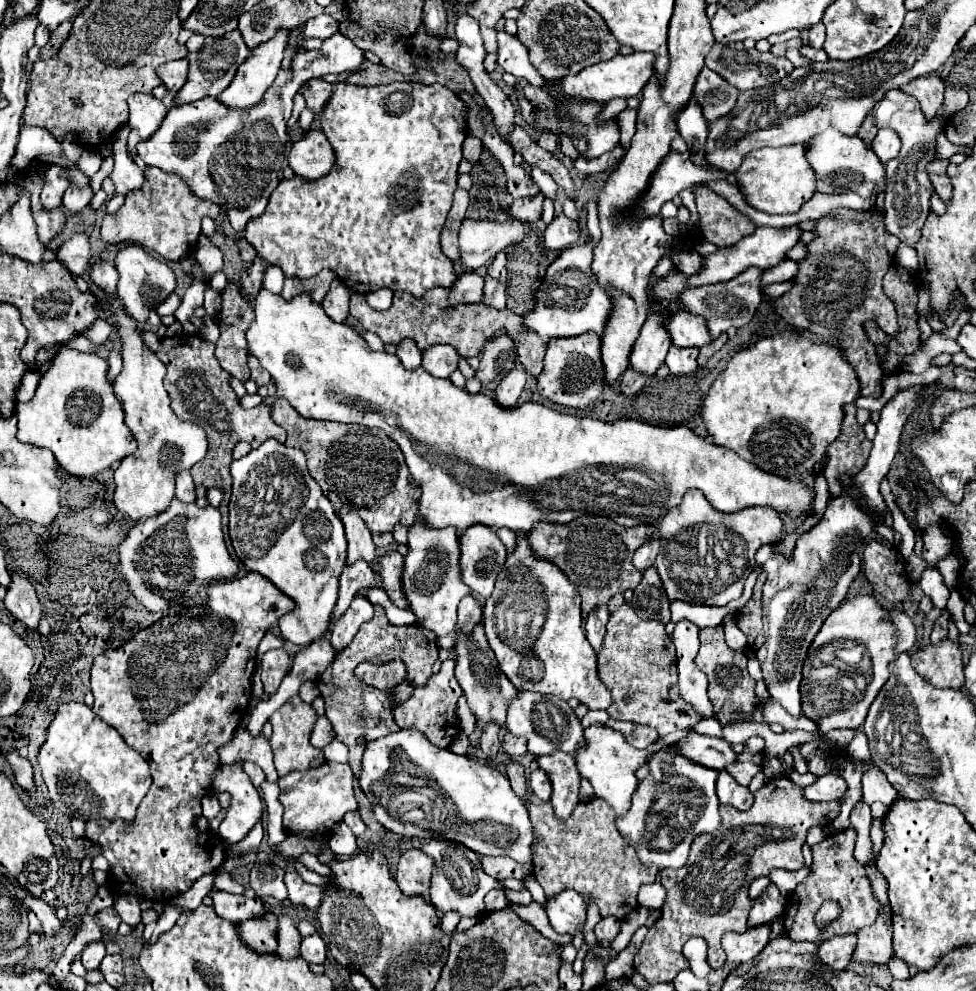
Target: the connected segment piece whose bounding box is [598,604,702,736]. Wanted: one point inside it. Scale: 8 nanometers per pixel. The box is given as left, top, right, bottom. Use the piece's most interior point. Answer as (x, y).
(637, 663)

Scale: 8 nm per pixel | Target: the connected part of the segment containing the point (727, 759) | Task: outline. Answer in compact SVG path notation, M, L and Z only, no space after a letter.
M690 730L684 740L672 744L672 750L678 750L678 754L682 754L684 758L690 758L692 762L714 770L724 770L736 760L736 752L724 738L720 740L714 736L698 734L696 730Z

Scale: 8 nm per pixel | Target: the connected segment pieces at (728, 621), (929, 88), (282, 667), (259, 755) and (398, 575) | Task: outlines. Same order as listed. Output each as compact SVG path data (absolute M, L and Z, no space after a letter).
M728 614L722 624L724 624L724 632L726 632L726 644L728 644L730 648L734 648L734 650L744 652L744 650L748 648L746 636L738 630L738 626L736 626L736 622L734 622L734 616Z
M926 76L926 78L916 78L914 82L908 82L902 86L908 94L912 94L920 106L926 118L934 118L938 108L942 106L942 94L944 94L944 84L938 76Z
M284 648L270 650L262 656L262 682L264 682L264 690L268 694L276 692L276 688L280 686L280 680L288 672L288 664L290 664L290 660L288 660L288 654Z
M240 728L240 730L236 730L234 740L228 742L226 746L222 746L218 750L218 754L220 754L222 764L244 764L250 760L264 770L268 782L278 780L276 768L272 764L274 752L264 734L258 734L258 738L254 738L254 736L250 736L250 732L246 728Z
M390 550L380 558L380 578L384 584L386 594L398 608L410 608L410 602L406 602L406 596L402 594L402 564L404 556L398 550Z

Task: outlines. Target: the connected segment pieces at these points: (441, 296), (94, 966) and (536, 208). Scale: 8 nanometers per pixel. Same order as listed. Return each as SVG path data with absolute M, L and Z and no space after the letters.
M432 288L428 294L424 294L422 298L414 298L408 292L394 292L394 302L388 310L380 312L370 308L364 302L362 294L352 292L350 296L350 314L362 324L364 330L374 332L384 344L398 344L404 338L412 338L416 340L420 350L426 350L434 344L450 344L458 350L460 356L464 358L472 358L472 356L480 356L484 344L498 334L500 330L516 334L518 346L518 354L520 354L520 362L524 364L526 372L532 376L538 376L543 370L543 360L546 353L546 344L536 336L530 334L526 336L526 332L520 328L522 320L518 314L510 312L510 310L494 310L482 304L462 304L462 306L450 306L448 304L448 294L452 288Z
M94 942L94 944L88 944L84 950L82 950L82 964L86 970L98 970L102 958L106 956L106 950L104 950L104 942Z
M538 194L534 198L514 200L510 206L510 214L526 222L538 222L542 220L542 204L544 204L544 194Z

